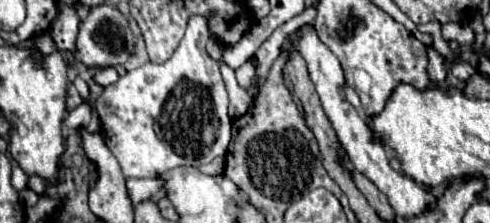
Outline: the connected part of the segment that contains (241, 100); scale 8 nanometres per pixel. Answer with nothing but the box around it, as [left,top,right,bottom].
[219,61,251,119]

